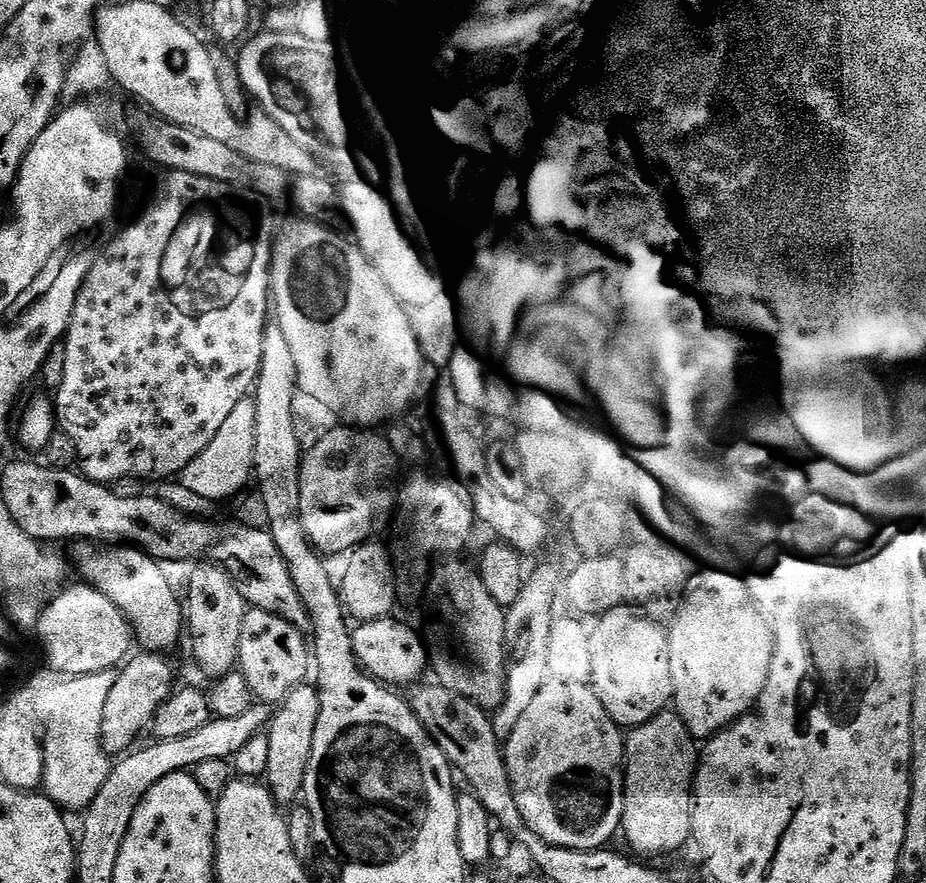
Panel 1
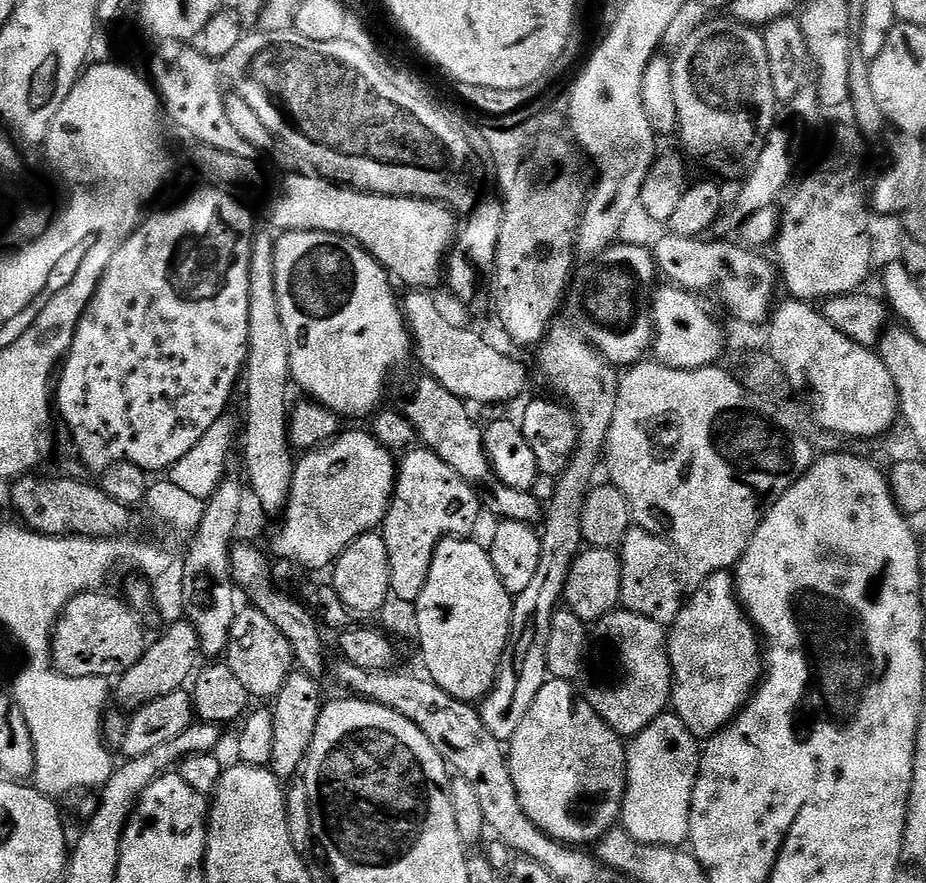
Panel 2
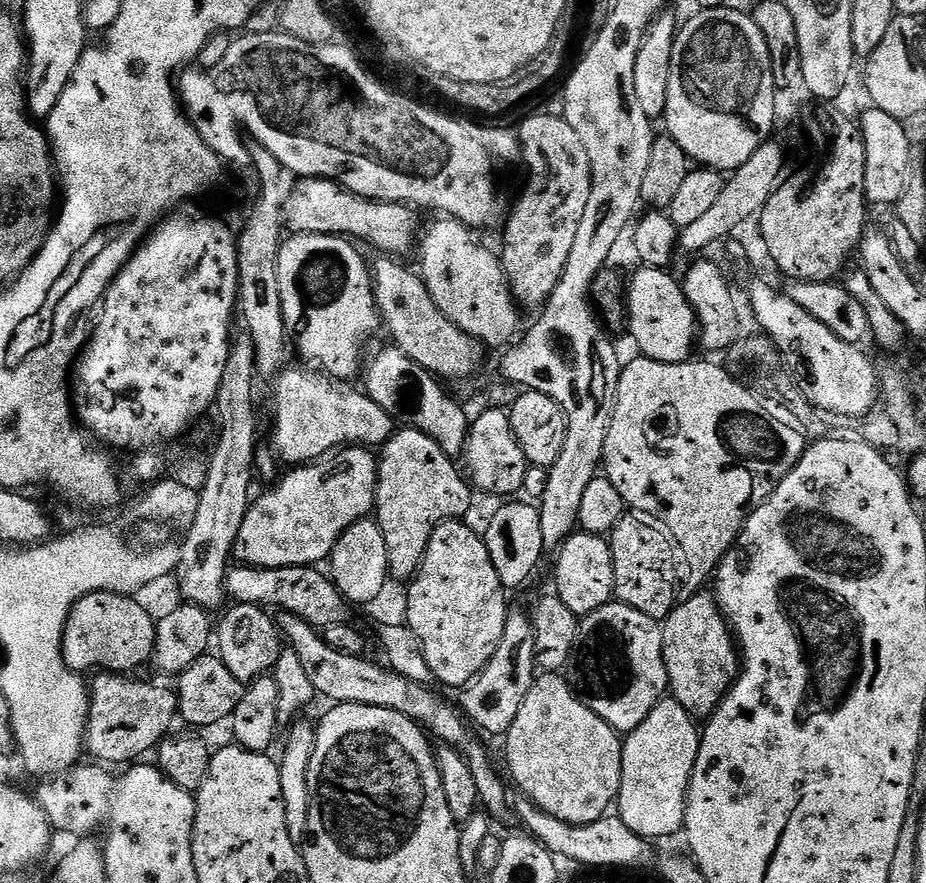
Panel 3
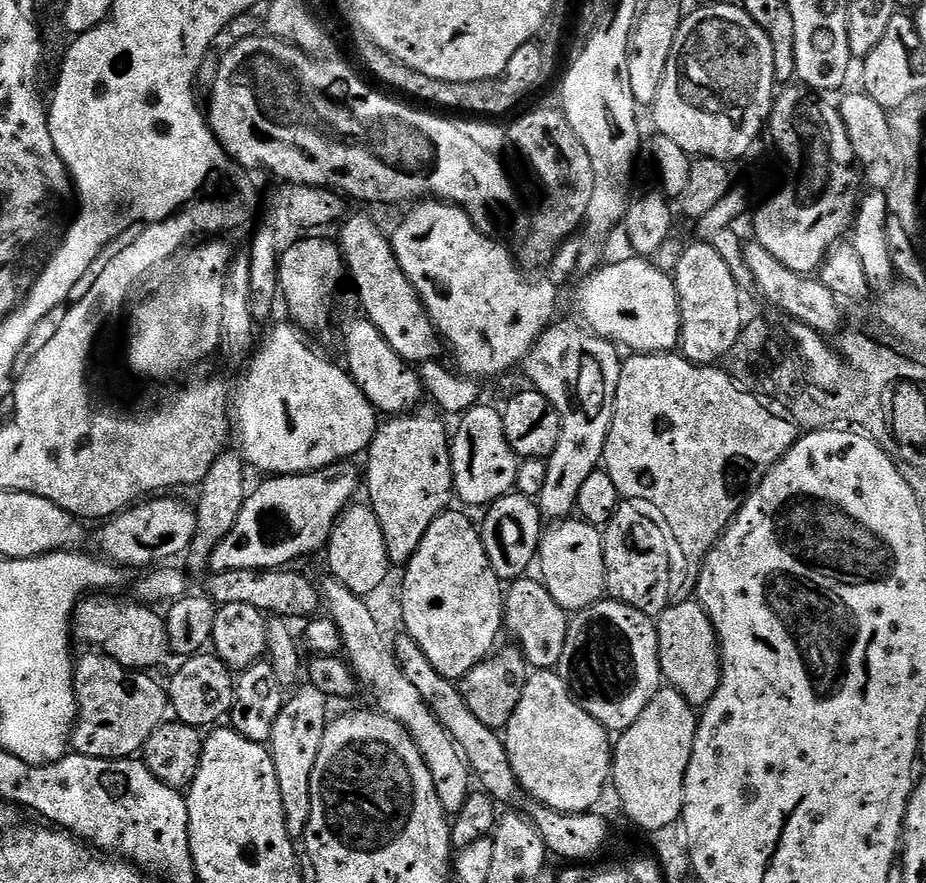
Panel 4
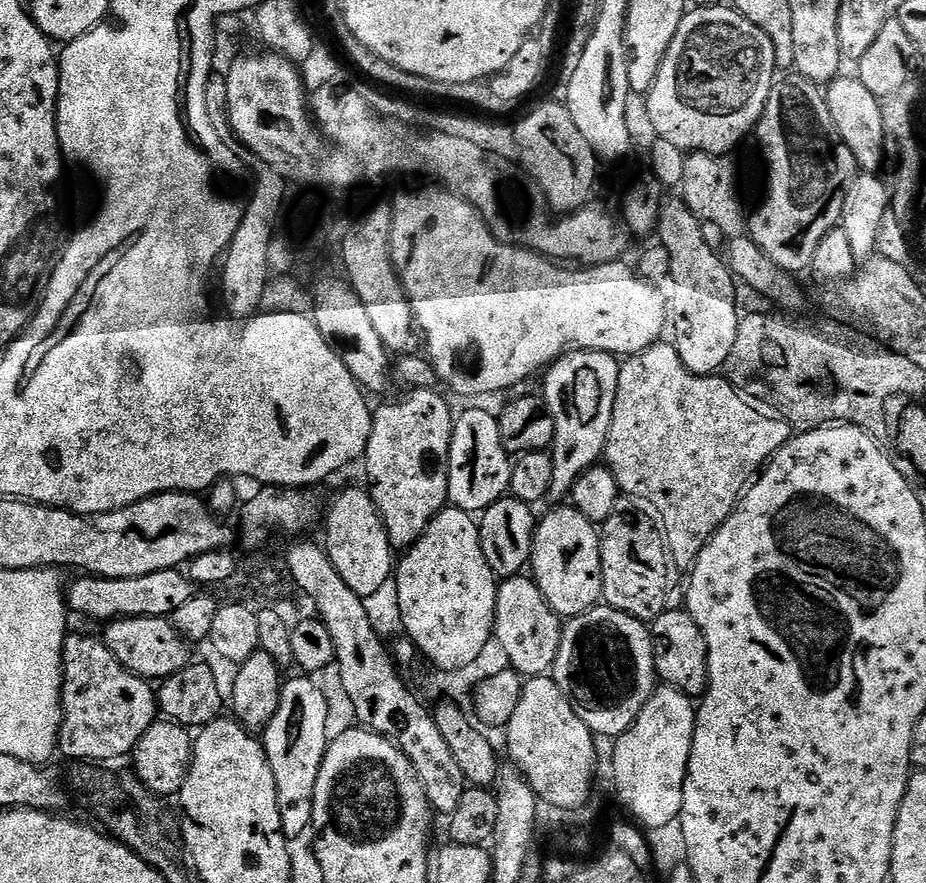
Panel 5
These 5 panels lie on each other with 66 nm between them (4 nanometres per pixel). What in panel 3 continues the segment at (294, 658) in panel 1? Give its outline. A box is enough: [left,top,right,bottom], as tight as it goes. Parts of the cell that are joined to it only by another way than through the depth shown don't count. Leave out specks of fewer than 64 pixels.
[214,603,282,682]

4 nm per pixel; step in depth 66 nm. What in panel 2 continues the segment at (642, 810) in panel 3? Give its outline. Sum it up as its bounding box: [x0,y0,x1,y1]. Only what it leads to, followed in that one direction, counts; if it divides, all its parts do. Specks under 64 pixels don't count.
[622,711,702,846]

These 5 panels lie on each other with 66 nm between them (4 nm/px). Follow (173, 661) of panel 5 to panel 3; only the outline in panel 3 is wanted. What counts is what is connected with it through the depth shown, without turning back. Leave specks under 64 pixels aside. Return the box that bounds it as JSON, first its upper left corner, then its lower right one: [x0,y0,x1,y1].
[60,592,156,674]

